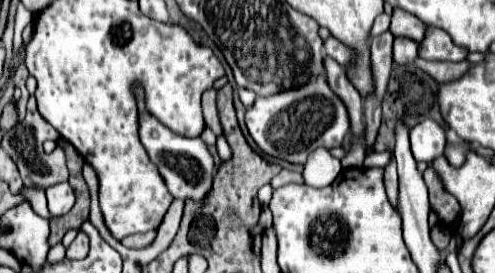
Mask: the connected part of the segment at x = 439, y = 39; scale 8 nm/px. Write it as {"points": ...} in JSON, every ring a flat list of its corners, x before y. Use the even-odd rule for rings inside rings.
{"points":[[427,26,425,38,419,42,419,56,425,60,447,60,461,62,467,58,467,50,463,46,453,44,447,32,435,26]]}

